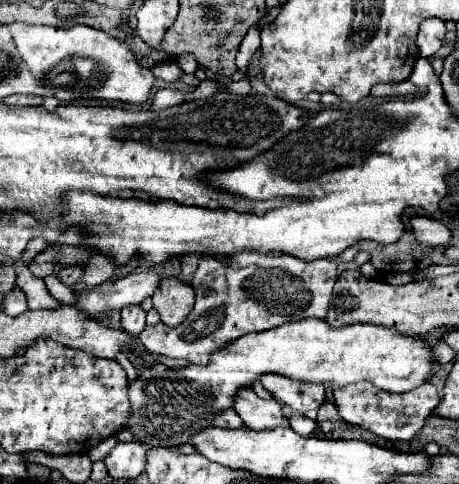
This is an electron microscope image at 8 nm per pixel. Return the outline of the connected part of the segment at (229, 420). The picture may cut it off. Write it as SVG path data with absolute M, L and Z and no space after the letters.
M227 410L227 414L221 414L217 420L215 420L215 426L217 428L225 428L225 430L237 430L237 428L243 428L243 420L239 418L239 414L235 410Z

